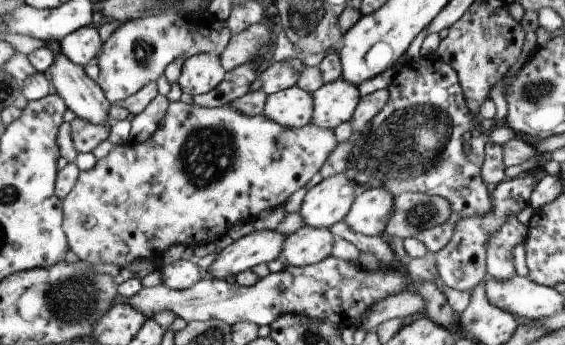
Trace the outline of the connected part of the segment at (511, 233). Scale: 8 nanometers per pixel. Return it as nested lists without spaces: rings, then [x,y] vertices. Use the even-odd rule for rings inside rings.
[[[511,214],[505,218],[505,222],[493,232],[485,244],[486,275],[495,280],[509,280],[515,276],[513,268],[513,248],[523,243],[526,226],[519,224],[516,216]]]

